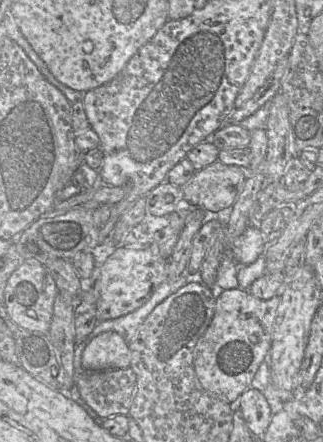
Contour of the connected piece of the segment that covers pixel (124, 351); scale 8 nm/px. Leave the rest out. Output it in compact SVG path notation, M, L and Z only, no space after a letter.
M102 332L90 340L82 353L85 371L103 371L130 367L128 344L116 332Z

